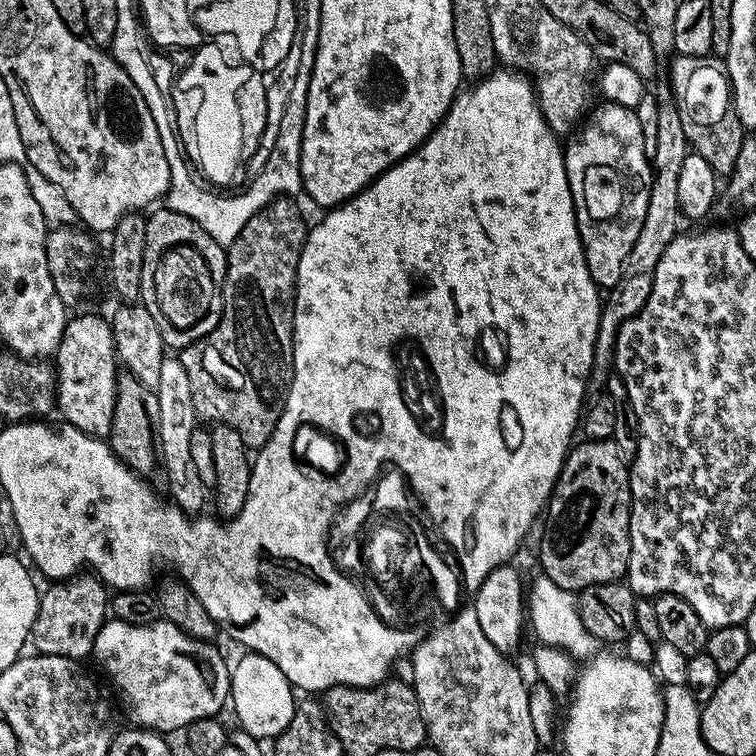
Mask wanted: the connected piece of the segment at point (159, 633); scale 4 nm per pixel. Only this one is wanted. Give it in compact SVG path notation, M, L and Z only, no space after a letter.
M110 618L105 621L99 630L95 641L93 642L92 658L95 659L99 666L104 670L105 674L110 678L113 686L118 690L123 704L127 707L126 712L133 725L137 727L150 727L153 731L158 731L162 734L169 734L174 730L185 729L194 721L201 720L204 717L217 717L220 710L227 707L231 697L231 672L224 672L225 668L229 667L228 660L224 658L221 652L216 648L216 644L211 641L202 641L191 637L191 635L182 631L181 628L170 623L166 619L155 620L153 623L134 624L126 623L115 618Z

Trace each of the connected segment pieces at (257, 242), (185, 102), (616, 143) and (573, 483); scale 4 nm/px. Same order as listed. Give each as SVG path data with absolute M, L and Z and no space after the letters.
M277 198L271 200L246 226L242 226L242 234L234 238L234 242L227 245L228 265L226 266L226 278L222 295L224 298L224 312L220 315L218 326L210 335L203 340L195 340L192 344L187 344L185 348L179 349L178 355L182 366L186 366L186 375L190 378L190 394L194 394L194 410L201 421L211 422L212 424L225 424L234 426L238 434L242 434L242 442L250 450L259 450L264 443L274 434L274 426L280 424L280 415L286 406L288 399L288 388L292 384L292 363L294 354L292 353L292 323L294 322L294 306L296 305L296 271L298 270L298 258L302 254L302 246L308 237L310 227L309 221L304 221L304 216L300 213L300 208L296 205L297 201L292 198Z
M212 46L212 48L204 48L200 54L190 54L190 70L188 70L188 73L184 76L176 76L173 78L172 82L170 82L170 86L168 86L170 98L166 98L166 102L170 102L170 107L168 107L170 110L170 118L172 119L174 130L176 131L176 137L180 143L180 153L190 174L190 182L194 182L194 186L198 186L198 190L202 190L203 192L214 192L225 196L237 196L240 192L244 192L248 189L254 182L254 178L247 176L246 166L250 166L252 160L258 156L258 152L260 152L258 146L260 146L262 138L266 136L264 132L270 130L270 92L272 92L272 88L276 86L276 82L272 82L272 74L278 74L278 72L276 72L276 68L256 68L252 62L246 62L246 64L240 64L240 66L238 66L238 64L232 60L232 64L230 64L230 56L232 56L232 54L228 52L226 46L220 48L220 50Z
M604 102L601 105L601 108L591 109L582 127L571 137L573 140L569 144L567 141L564 148L564 165L570 182L572 201L576 207L576 225L584 247L586 266L597 286L611 290L618 282L618 278L622 278L622 266L634 242L638 242L642 218L646 218L646 205L650 202L652 185L652 166L643 149L642 122L638 122L636 109L611 102Z
M587 438L580 441L569 451L568 457L564 460L564 468L560 471L560 479L556 482L556 487L552 490L552 499L546 505L546 517L548 521L544 524L544 537L540 540L540 564L543 575L550 578L550 582L554 582L558 586L562 586L562 590L567 592L579 593L583 588L590 586L598 586L606 582L617 582L627 573L628 563L630 562L630 518L632 517L632 491L630 490L630 464L626 457L620 453L616 441L610 440L590 440Z

